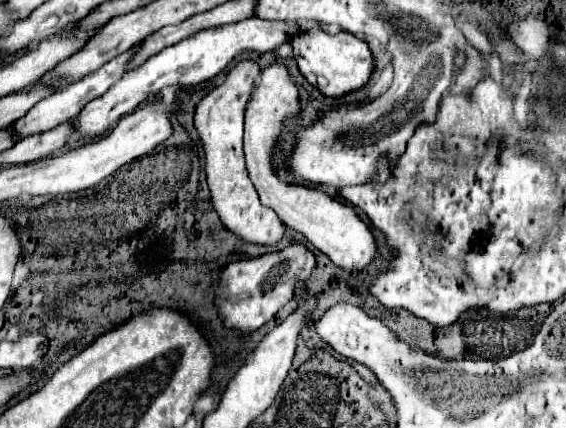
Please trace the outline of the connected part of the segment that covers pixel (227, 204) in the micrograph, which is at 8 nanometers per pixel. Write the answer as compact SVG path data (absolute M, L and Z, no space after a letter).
M240 62L226 80L208 92L194 114L194 126L200 134L204 148L204 170L206 182L210 188L212 206L218 212L226 230L236 234L248 244L258 246L276 246L284 238L284 224L278 214L260 202L260 196L248 176L244 150L242 150L242 134L244 134L244 108L252 94L254 78L260 74L256 62Z

